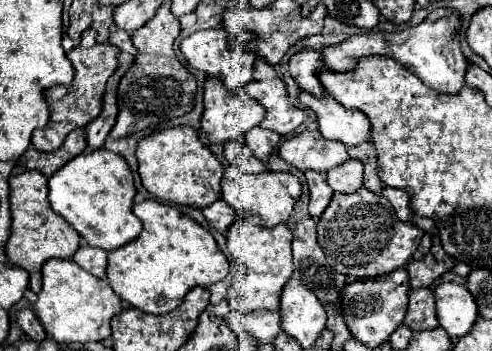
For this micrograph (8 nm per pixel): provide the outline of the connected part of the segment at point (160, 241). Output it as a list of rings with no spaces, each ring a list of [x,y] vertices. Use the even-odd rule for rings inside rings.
[[[144,200],[134,204],[132,212],[142,220],[144,230],[136,240],[108,254],[106,270],[110,286],[124,302],[142,312],[168,314],[194,286],[206,288],[228,276],[230,262],[220,252],[212,234],[190,216],[182,214],[176,206]]]

